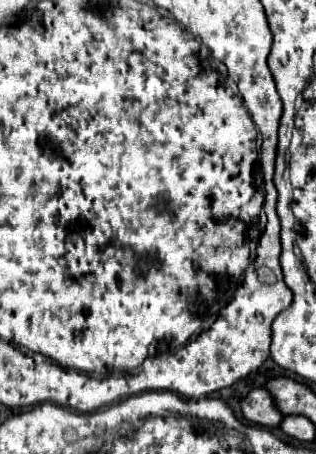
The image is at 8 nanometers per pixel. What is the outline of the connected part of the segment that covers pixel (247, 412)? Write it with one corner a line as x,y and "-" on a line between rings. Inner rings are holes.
264,387
248,393
248,397
242,401
242,415
252,425
266,427
266,429
278,427
282,421
280,411
276,409
270,393
266,393

